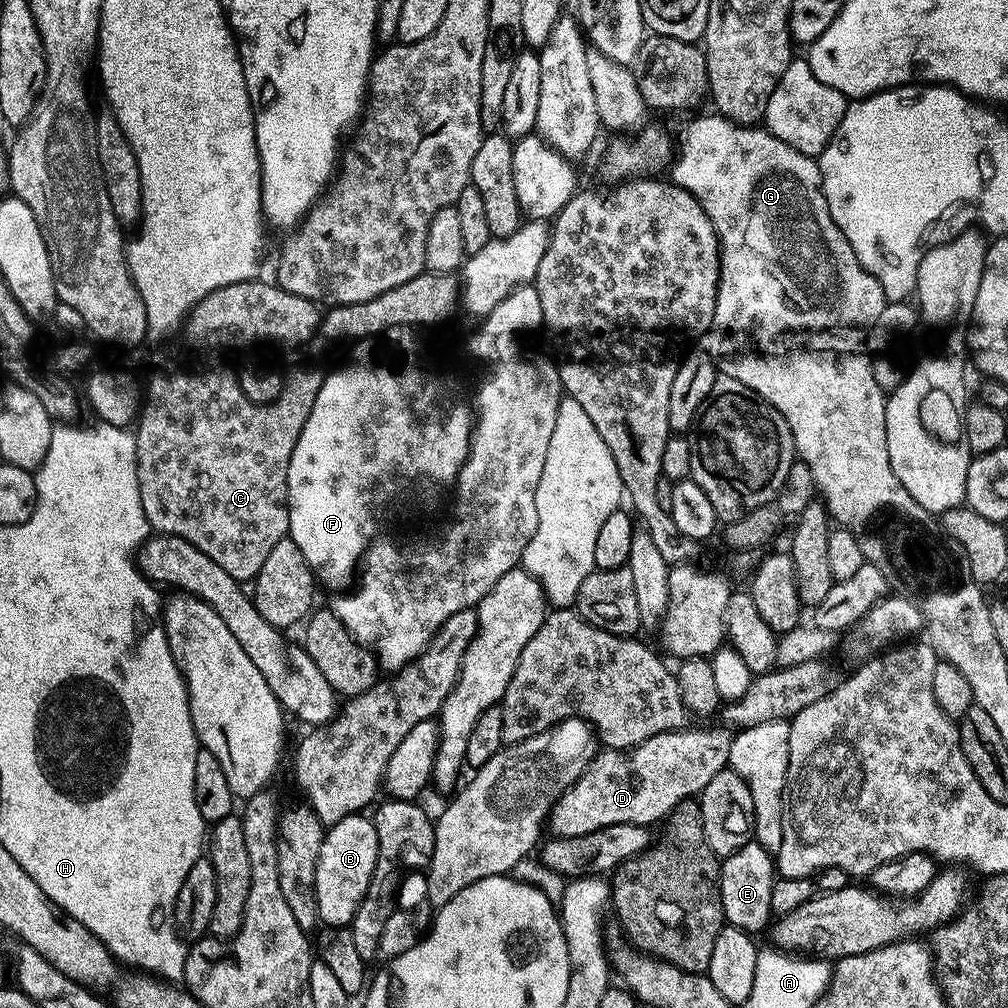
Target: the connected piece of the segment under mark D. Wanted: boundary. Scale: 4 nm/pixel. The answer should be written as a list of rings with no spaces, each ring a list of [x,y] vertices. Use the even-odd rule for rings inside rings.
[[[724,726],[692,727],[663,732],[633,748],[597,751],[590,771],[581,774],[553,806],[547,823],[551,835],[590,834],[590,830],[618,822],[659,825],[681,801],[699,797],[700,791],[710,786],[710,778],[729,767],[733,733]],[[592,780],[596,783],[593,792]],[[592,796],[596,800],[592,800]]]

